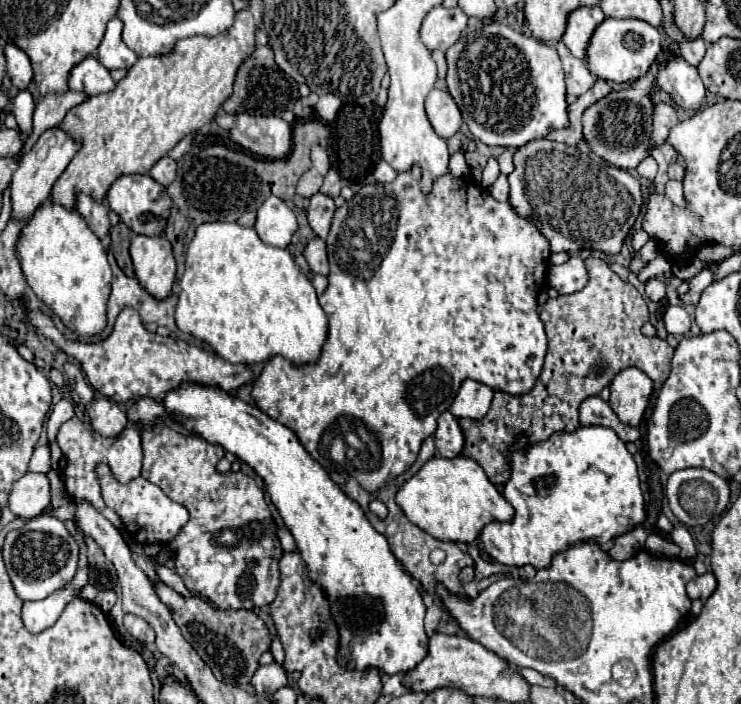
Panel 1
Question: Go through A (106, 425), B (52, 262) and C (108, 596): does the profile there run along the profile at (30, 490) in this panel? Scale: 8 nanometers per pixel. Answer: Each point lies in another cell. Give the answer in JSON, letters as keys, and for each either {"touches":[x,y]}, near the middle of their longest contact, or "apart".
{"A":"apart","B":"apart","C":"apart"}

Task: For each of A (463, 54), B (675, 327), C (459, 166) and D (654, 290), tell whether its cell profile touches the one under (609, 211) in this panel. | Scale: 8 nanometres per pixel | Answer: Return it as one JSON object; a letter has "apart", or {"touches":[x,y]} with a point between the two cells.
{"A":{"touches":[531,140]},"B":"apart","C":"apart","D":"apart"}

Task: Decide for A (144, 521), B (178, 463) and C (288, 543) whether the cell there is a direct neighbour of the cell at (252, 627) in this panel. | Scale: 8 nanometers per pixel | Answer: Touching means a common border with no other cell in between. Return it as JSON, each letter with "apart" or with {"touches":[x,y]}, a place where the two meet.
{"A":"apart","B":{"touches":[220,607]},"C":"apart"}

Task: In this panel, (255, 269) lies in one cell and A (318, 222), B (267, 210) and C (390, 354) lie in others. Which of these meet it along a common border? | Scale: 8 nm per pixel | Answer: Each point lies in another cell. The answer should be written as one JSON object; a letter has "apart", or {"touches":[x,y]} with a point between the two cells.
{"A":"apart","B":{"touches":[265,242]},"C":{"touches":[322,347]}}

